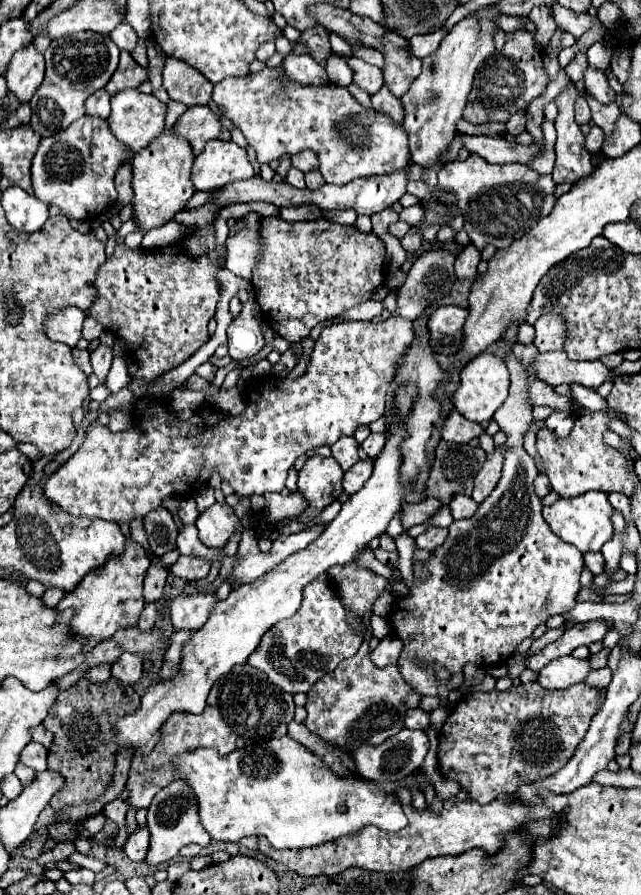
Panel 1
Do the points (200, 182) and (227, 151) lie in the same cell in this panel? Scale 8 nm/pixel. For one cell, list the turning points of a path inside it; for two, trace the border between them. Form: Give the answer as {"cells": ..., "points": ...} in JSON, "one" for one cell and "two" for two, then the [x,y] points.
{"cells":"one","points":[[211,164]]}

